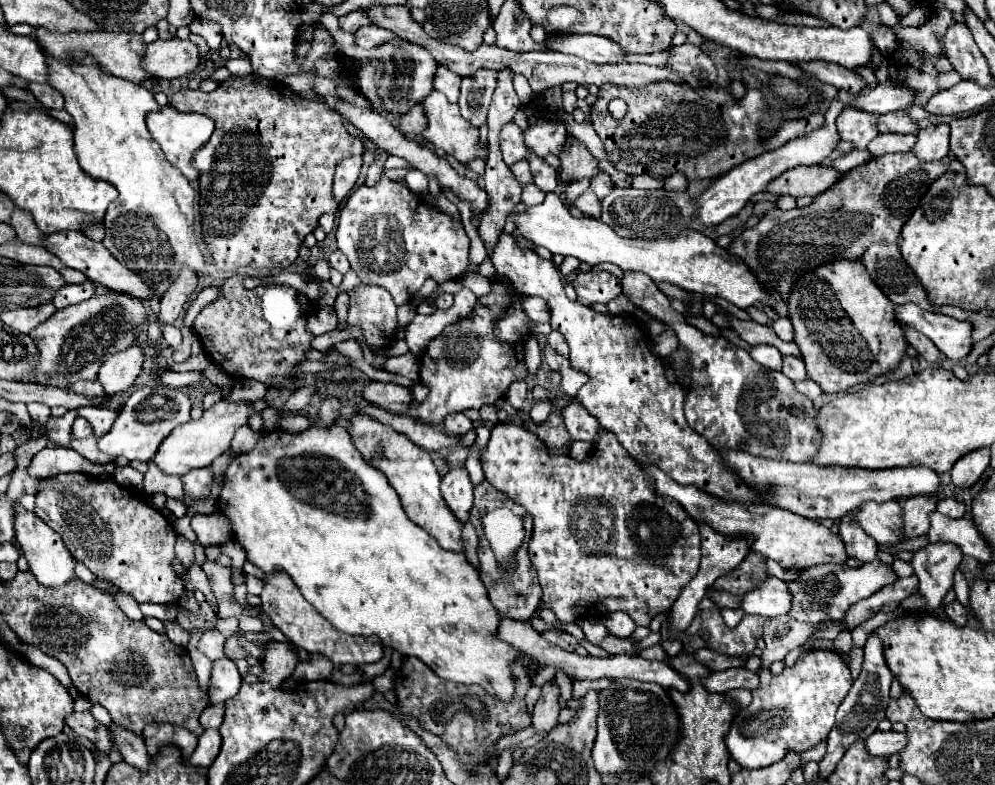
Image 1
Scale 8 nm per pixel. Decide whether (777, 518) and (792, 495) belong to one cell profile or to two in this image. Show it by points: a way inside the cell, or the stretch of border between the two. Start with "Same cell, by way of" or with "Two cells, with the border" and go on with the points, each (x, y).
Two cells, with the border (773, 506), (787, 509), (802, 517), (820, 522)

